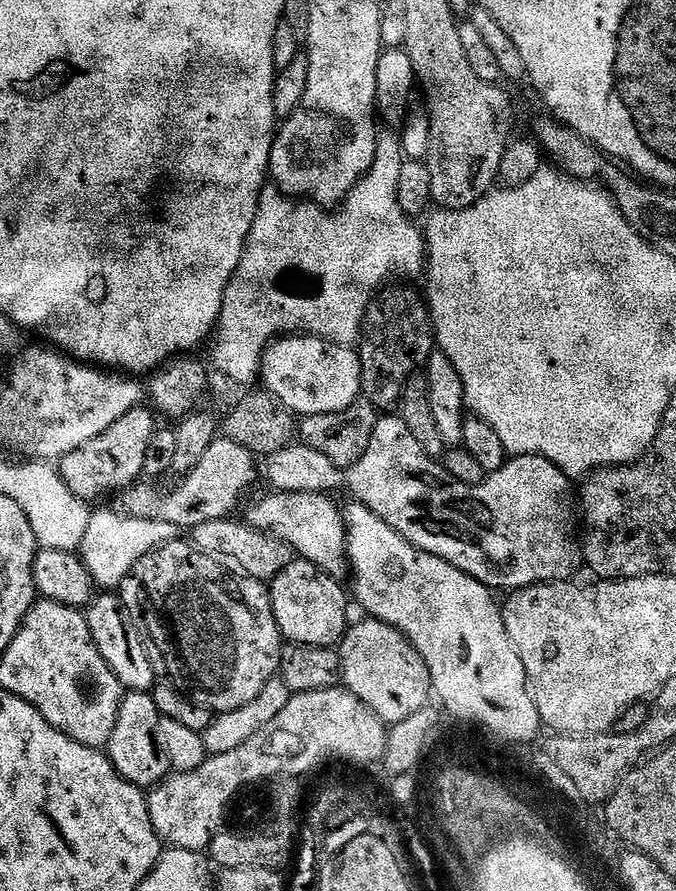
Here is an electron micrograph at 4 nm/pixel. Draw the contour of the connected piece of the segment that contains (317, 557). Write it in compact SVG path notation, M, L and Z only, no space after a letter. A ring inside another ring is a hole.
M321 492L270 494L249 510L247 523L287 541L299 557L318 565L328 575L345 579L350 568L347 560L347 521L343 509L332 500L333 497Z

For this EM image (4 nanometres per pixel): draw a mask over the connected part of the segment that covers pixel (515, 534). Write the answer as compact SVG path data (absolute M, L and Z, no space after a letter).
M394 414L394 416L384 416L381 415L379 419L376 421L376 429L374 430L374 434L372 435L372 441L370 442L370 446L366 450L366 454L362 454L362 458L360 461L358 461L356 464L353 464L351 468L347 469L346 476L348 476L348 484L350 487L352 487L352 492L357 501L360 501L361 503L364 503L367 505L369 509L371 509L372 512L377 512L389 525L391 525L392 528L398 530L400 533L403 534L407 538L408 541L413 544L416 548L420 548L424 552L430 553L432 556L441 556L442 559L444 559L446 562L450 562L454 565L458 570L462 570L466 573L467 576L472 576L475 580L480 581L481 584L488 585L489 589L497 590L496 588L508 588L507 590L515 590L517 588L529 588L532 584L551 584L553 582L564 582L567 581L569 578L575 577L572 576L576 572L576 567L579 566L579 564L582 564L582 544L581 541L578 539L578 532L576 536L576 524L578 528L578 500L576 497L576 500L574 497L572 497L572 484L573 481L563 472L561 468L558 467L554 462L550 462L546 457L544 456L514 456L511 457L507 462L509 464L501 463L497 470L497 472L492 472L489 474L488 477L485 478L484 481L481 482L481 484L467 484L464 480L459 480L458 477L455 476L452 472L447 472L446 469L443 468L442 465L439 464L438 461L435 460L432 456L433 453L429 451L427 447L422 443L421 437L417 435L415 432L409 428L408 423L405 422L405 420L401 419L399 415Z

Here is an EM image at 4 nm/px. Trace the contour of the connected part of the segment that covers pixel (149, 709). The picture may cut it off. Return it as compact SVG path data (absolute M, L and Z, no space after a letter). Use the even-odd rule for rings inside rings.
M128 692L120 701L118 722L114 734L110 734L106 745L106 755L118 770L123 780L129 780L141 790L152 790L163 783L173 771L170 751L167 745L169 733L166 731L165 717L159 706L147 692Z

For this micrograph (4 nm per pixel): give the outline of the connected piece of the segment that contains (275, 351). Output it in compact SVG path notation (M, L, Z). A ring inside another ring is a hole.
M288 334L277 339L265 352L260 380L263 387L297 417L334 414L361 399L360 354L355 347L335 344L322 336Z

